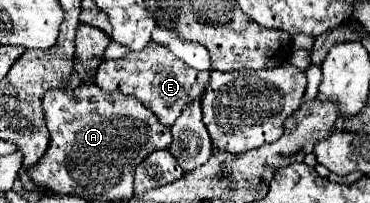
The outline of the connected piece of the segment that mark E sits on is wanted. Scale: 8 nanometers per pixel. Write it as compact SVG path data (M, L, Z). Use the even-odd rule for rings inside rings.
M150 42L140 52L128 52L124 58L118 60L104 60L94 76L94 82L100 84L104 92L120 90L122 94L140 100L148 110L152 110L160 118L164 126L172 126L176 116L180 116L180 112L192 100L204 94L208 76L210 72L198 72L194 68L188 68L180 58L176 60L176 56L168 52L168 48Z

